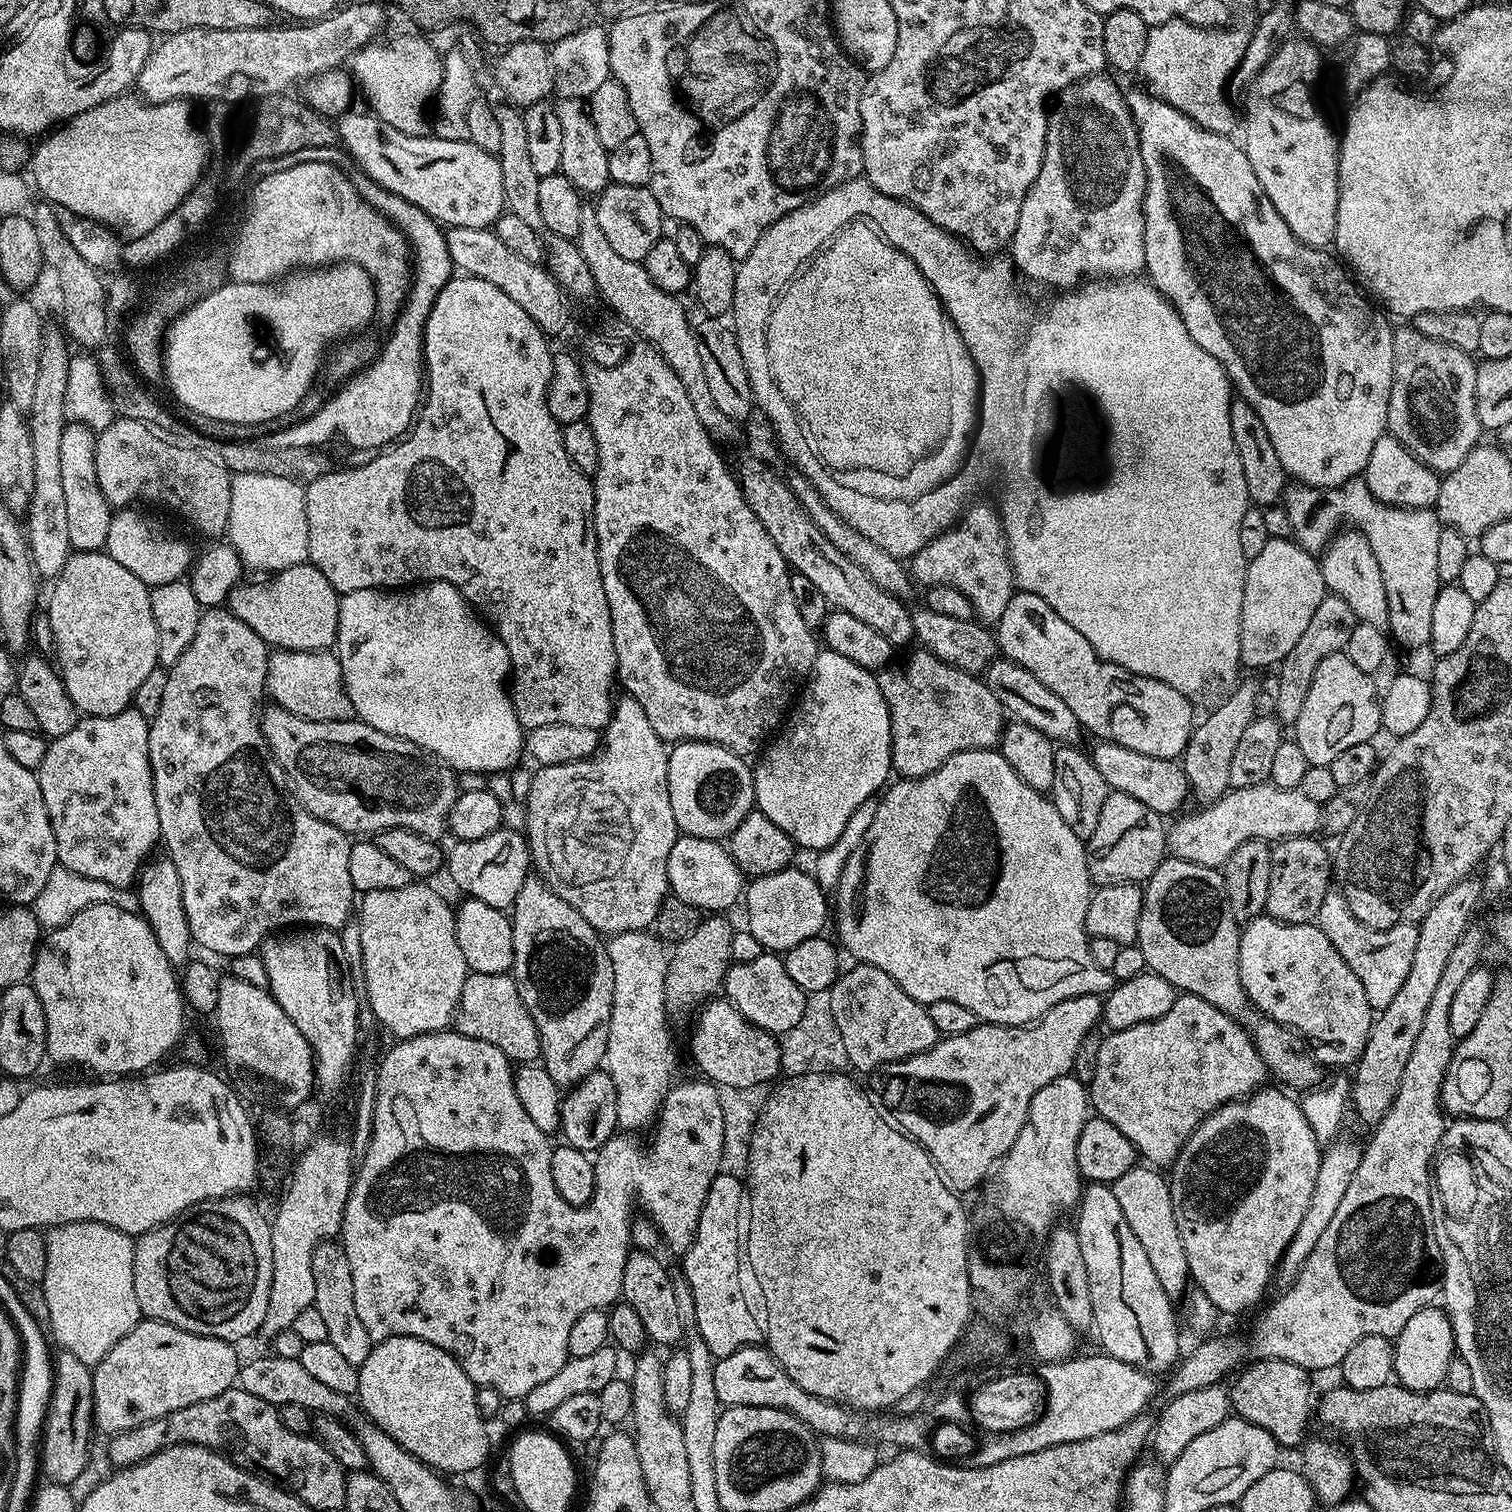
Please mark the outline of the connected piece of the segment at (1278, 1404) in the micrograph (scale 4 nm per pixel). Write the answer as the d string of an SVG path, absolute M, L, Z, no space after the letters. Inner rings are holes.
M1260 1358L1233 1384L1230 1384L1230 1404L1235 1415L1254 1426L1260 1426L1280 1443L1281 1449L1299 1449L1305 1443L1304 1431L1308 1428L1308 1411L1313 1411L1312 1384L1308 1381L1309 1369L1285 1360Z

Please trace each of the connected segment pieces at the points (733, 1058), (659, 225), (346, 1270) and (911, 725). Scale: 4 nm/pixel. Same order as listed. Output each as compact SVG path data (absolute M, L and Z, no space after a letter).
M713 998L701 1009L702 1018L692 1036L692 1056L703 1075L717 1086L755 1088L781 1075L780 1040L760 1025L747 1020L727 999Z
M609 183L595 200L594 211L598 226L602 226L602 234L606 234L606 242L610 242L610 246L614 246L614 251L622 254L622 258L643 262L646 254L650 254L650 246L662 239L663 232L660 231L666 225L664 211L658 206L658 198L654 198L651 187Z
M325 1242L314 1249L314 1307L322 1314L326 1326L327 1340L346 1357L346 1362L359 1366L372 1353L374 1341L366 1334L358 1310L354 1310L354 1274L350 1270L350 1258L346 1258L343 1247L336 1242Z
M919 651L910 653L908 660L902 661L897 668L885 667L878 676L882 698L886 698L886 706L890 710L892 770L900 778L930 774L938 770L942 762L946 762L946 758L965 748L995 749L1006 727L1003 706L979 675L958 670L939 660L933 652Z

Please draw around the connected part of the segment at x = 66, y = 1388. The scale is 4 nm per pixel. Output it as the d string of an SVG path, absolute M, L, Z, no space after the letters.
M60 1350L54 1356L52 1369L52 1397L48 1403L48 1417L44 1420L42 1447L38 1464L45 1481L69 1486L90 1464L88 1443L94 1437L92 1423L92 1374L89 1365L78 1362L74 1354Z

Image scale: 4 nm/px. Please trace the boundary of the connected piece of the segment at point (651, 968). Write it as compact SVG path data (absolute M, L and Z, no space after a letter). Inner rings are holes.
M644 930L615 933L607 941L606 945L612 964L612 970L614 970L614 990L613 1000L611 1002L611 1014L609 1016L609 1034L607 1038L607 1048L605 1049L602 1066L603 1069L610 1074L611 1081L614 1082L616 1105L618 1106L618 1114L616 1115L617 1125L623 1131L624 1129L636 1130L638 1128L644 1128L647 1125L649 1127L657 1119L659 1111L664 1105L664 1100L668 1095L668 1090L672 1086L670 1076L674 1066L674 1054L672 1052L672 1038L666 1028L666 1016L668 1017L668 1009L665 1002L665 976L668 970L668 960L666 954L663 954L660 948L661 943L651 933L648 933Z

